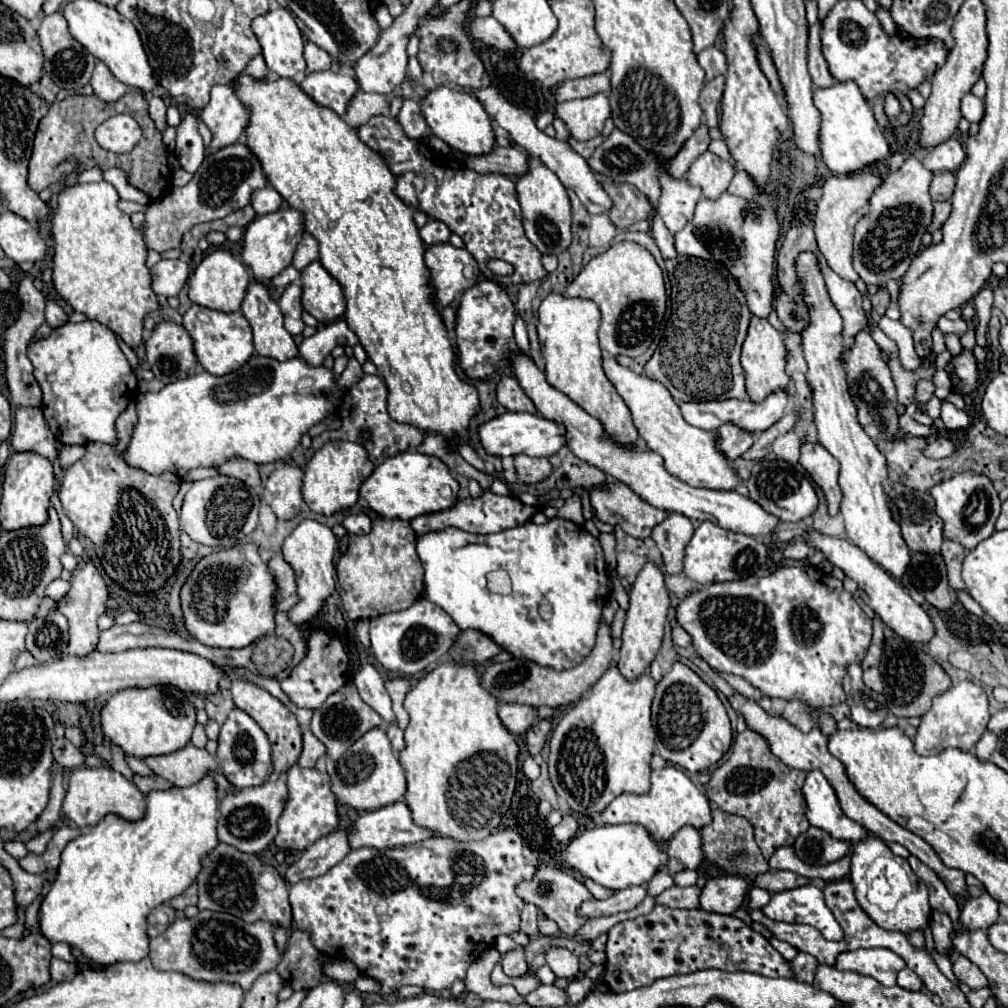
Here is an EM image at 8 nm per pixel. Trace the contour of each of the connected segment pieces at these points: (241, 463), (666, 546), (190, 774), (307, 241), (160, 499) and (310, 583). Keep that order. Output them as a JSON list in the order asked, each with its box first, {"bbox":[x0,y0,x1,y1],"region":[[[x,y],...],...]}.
[{"bbox":[215,458,261,486],"region":[[[229,458],[227,462],[215,466],[215,470],[217,470],[219,474],[233,476],[233,478],[237,478],[237,480],[243,480],[243,482],[249,484],[249,486],[259,486],[259,484],[261,484],[257,464],[253,464],[253,462],[245,460],[245,458]]]},{"bbox":[651,512,693,574],"region":[[[669,512],[667,518],[655,526],[651,538],[659,546],[663,554],[663,564],[667,574],[681,574],[683,571],[683,558],[685,558],[685,546],[691,540],[693,524],[683,514]]]},{"bbox":[143,744,231,790],"region":[[[193,744],[183,746],[181,750],[175,750],[171,754],[161,754],[155,758],[143,758],[143,762],[161,778],[175,786],[191,786],[199,782],[205,772],[213,772],[217,786],[223,786],[225,790],[231,788],[231,784],[217,772],[215,758],[205,750],[197,748]]]},{"bbox":[293,232,319,270],"region":[[[305,232],[301,238],[301,244],[293,256],[293,266],[297,270],[303,270],[307,264],[311,264],[315,260],[319,260],[319,242],[309,232]]]},{"bbox":[59,402,181,592],"region":[[[135,402],[125,408],[119,420],[121,442],[117,446],[87,444],[85,456],[67,468],[59,500],[75,528],[93,540],[101,566],[111,580],[131,592],[155,592],[175,572],[181,558],[179,520],[171,506],[181,480],[171,472],[153,476],[129,466],[123,460],[123,452],[137,422]]]},{"bbox":[283,520,337,626],"region":[[[303,520],[285,538],[283,556],[297,574],[297,588],[299,588],[299,598],[301,598],[301,602],[295,608],[291,608],[291,612],[289,612],[291,622],[295,622],[299,626],[311,624],[311,620],[321,610],[321,604],[325,602],[325,598],[335,592],[335,566],[333,566],[335,548],[337,548],[335,534],[331,532],[331,528],[327,528],[325,524],[319,524],[317,520]]]}]

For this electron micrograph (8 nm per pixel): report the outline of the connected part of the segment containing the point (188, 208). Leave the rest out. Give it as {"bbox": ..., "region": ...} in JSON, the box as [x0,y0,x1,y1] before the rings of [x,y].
{"bbox":[145,144,267,252],"region":[[[247,144],[225,146],[211,156],[195,172],[195,178],[183,188],[171,188],[163,198],[147,206],[145,212],[145,244],[157,252],[165,252],[171,248],[179,248],[183,234],[201,222],[211,222],[217,218],[225,218],[227,214],[249,204],[251,192],[263,188],[267,178],[263,174],[259,158],[249,150]]]}

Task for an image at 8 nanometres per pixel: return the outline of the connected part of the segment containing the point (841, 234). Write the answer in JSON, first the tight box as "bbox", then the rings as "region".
{"bbox":[815,168,883,280],"region":[[[873,168],[857,170],[855,174],[847,176],[831,176],[823,186],[823,198],[817,202],[817,214],[815,214],[815,236],[819,250],[827,258],[827,264],[833,272],[837,272],[845,280],[859,280],[859,274],[855,274],[851,266],[851,254],[853,254],[853,228],[867,214],[869,198],[875,188],[879,188],[879,182],[883,182],[881,174],[877,174]]]}

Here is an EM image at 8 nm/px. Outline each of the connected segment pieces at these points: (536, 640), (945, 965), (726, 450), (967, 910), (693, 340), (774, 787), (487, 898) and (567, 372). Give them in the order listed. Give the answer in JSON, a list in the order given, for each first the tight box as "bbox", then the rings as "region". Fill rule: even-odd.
[{"bbox":[417,518,607,670],"region":[[[553,518],[541,526],[525,522],[517,528],[485,536],[447,526],[443,530],[419,534],[417,554],[425,568],[423,596],[443,608],[461,630],[481,630],[515,658],[527,658],[541,666],[567,670],[587,658],[591,648],[595,646],[595,634],[601,622],[601,608],[607,598],[607,564],[599,540],[593,538],[583,526],[577,526],[569,520]],[[499,568],[503,568],[511,576],[513,594],[509,596],[493,594],[487,588],[485,576],[491,570]]]},{"bbox":[932,950,958,986],"region":[[[936,950],[932,952],[932,956],[943,975],[946,976],[953,984],[955,984],[955,986],[957,986],[958,980],[953,973],[952,963],[949,962],[950,959],[948,957],[939,955]]]},{"bbox":[717,422,755,460],"region":[[[727,422],[723,424],[719,430],[719,440],[717,440],[717,446],[719,450],[729,458],[729,460],[735,460],[739,458],[743,452],[747,452],[753,442],[755,442],[755,436],[739,426],[735,426],[733,422]]]},{"bbox":[961,892,999,930],"region":[[[983,892],[977,898],[969,898],[961,910],[961,924],[971,930],[989,928],[999,920],[999,902]]]},{"bbox":[645,256,751,402],"region":[[[677,256],[673,260],[665,260],[665,268],[671,280],[671,306],[675,310],[673,322],[667,326],[665,338],[661,340],[659,348],[651,356],[651,360],[645,366],[645,376],[651,380],[661,382],[667,386],[671,396],[677,402],[691,402],[691,400],[727,400],[727,398],[747,398],[745,390],[745,372],[739,364],[739,352],[741,344],[747,336],[747,326],[751,320],[751,312],[747,310],[745,296],[739,290],[735,278],[717,262],[701,260],[701,258],[687,258]],[[711,310],[713,320],[705,322],[701,314]]]},{"bbox":[703,730,809,860],"region":[[[745,730],[735,736],[729,758],[711,774],[709,784],[703,786],[703,792],[717,808],[743,816],[751,822],[755,828],[755,842],[769,860],[775,848],[791,846],[795,838],[809,828],[803,808],[803,782],[803,770],[795,770],[779,762],[759,732]]]},{"bbox":[289,830,535,994],"region":[[[501,830],[495,834],[489,834],[483,840],[475,842],[459,842],[447,836],[433,836],[429,840],[409,844],[409,846],[397,846],[397,848],[387,848],[387,850],[375,850],[375,848],[357,848],[351,850],[339,864],[335,864],[327,874],[311,880],[299,880],[289,888],[289,902],[293,908],[293,924],[299,930],[311,932],[311,940],[315,948],[329,956],[329,958],[347,958],[357,964],[359,972],[363,976],[371,976],[379,980],[381,984],[381,994],[391,994],[395,988],[401,986],[421,986],[427,992],[439,992],[443,988],[451,988],[455,980],[463,980],[467,968],[485,952],[489,946],[493,946],[495,938],[499,934],[511,934],[519,930],[519,916],[523,910],[523,900],[515,894],[515,886],[521,880],[529,880],[535,874],[535,866],[527,864],[523,854],[521,854],[521,836],[519,832],[513,830]]]},{"bbox":[537,294,637,444],"region":[[[549,294],[539,306],[537,324],[541,354],[545,358],[545,374],[553,388],[561,390],[585,412],[599,418],[611,438],[623,444],[633,444],[637,440],[637,428],[631,420],[631,412],[603,372],[601,348],[597,342],[599,324],[601,314],[595,302],[567,298],[563,294]]]}]

